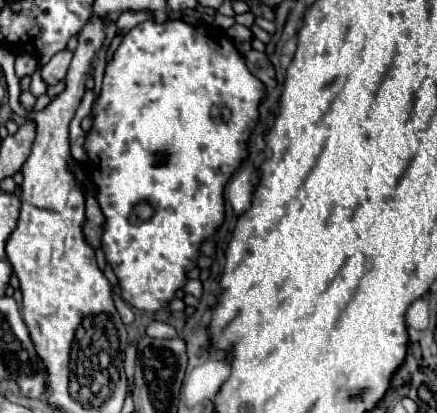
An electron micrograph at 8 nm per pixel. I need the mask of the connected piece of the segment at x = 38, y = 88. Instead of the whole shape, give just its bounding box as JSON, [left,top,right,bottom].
[30,64,46,96]

